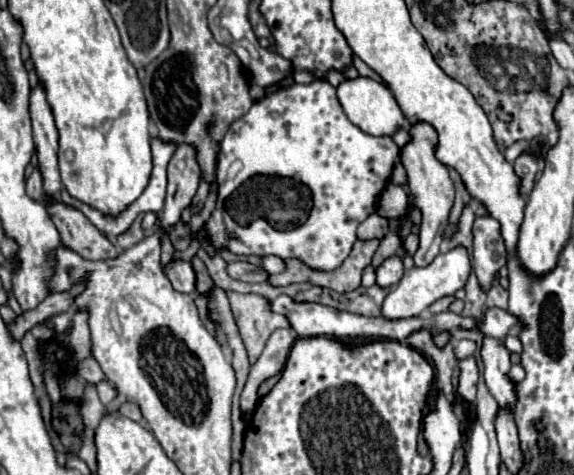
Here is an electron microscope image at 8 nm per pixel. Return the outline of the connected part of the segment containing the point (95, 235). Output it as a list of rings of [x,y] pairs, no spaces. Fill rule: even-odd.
[[[62,201],[52,203],[48,211],[52,213],[52,221],[66,249],[90,261],[118,257],[118,249],[110,243],[110,239],[106,239],[98,229],[92,229],[80,211],[66,207]]]

